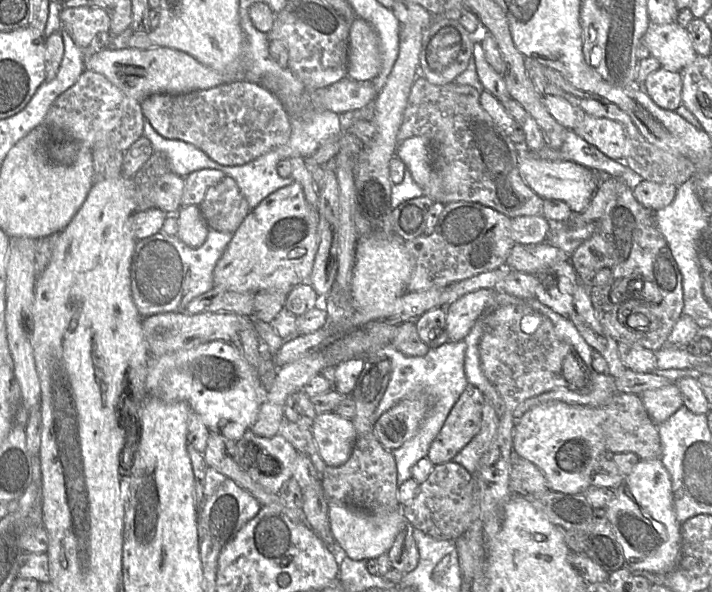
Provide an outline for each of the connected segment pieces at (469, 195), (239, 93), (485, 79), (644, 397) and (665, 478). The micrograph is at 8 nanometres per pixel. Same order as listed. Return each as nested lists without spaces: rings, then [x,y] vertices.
[[[422,74],[411,87],[401,125],[396,138],[398,144],[413,136],[424,136],[432,144],[433,170],[424,195],[444,206],[451,202],[476,202],[508,217],[543,216],[544,199],[537,195],[522,179],[518,167],[518,147],[493,121],[480,103],[480,93],[468,85],[435,85]]]
[[[247,80],[184,94],[153,94],[140,106],[144,118],[161,136],[193,144],[224,166],[246,164],[285,144],[291,134],[290,118],[279,99]]]
[[[480,38],[475,39],[473,44],[473,57],[481,85],[488,90],[500,103],[511,97],[506,86],[505,78],[494,70],[488,63],[482,48]]]
[[[676,383],[646,390],[639,396],[649,417],[656,425],[667,421],[683,405],[682,393]]]
[[[640,460],[631,473],[624,477],[619,487],[613,490],[614,498],[602,509],[606,510],[607,518],[622,548],[625,564],[631,570],[644,570],[654,574],[663,574],[673,570],[680,554],[681,524],[677,520],[674,509],[671,477],[662,460]]]

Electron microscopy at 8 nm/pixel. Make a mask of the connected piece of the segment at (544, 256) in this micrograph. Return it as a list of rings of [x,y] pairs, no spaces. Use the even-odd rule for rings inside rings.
[[[543,242],[534,246],[524,246],[515,244],[511,249],[507,259],[506,265],[514,270],[535,274],[542,268],[558,262],[570,262],[571,256],[561,249]]]

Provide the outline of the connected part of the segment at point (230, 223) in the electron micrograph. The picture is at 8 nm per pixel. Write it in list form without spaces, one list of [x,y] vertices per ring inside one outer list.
[[[229,176],[208,189],[199,208],[209,228],[225,233],[234,233],[250,211],[235,180]]]

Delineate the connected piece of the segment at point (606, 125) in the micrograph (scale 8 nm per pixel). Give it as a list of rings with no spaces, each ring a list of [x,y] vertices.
[[[586,113],[573,131],[611,159],[622,161],[625,157],[626,137],[620,123]]]

